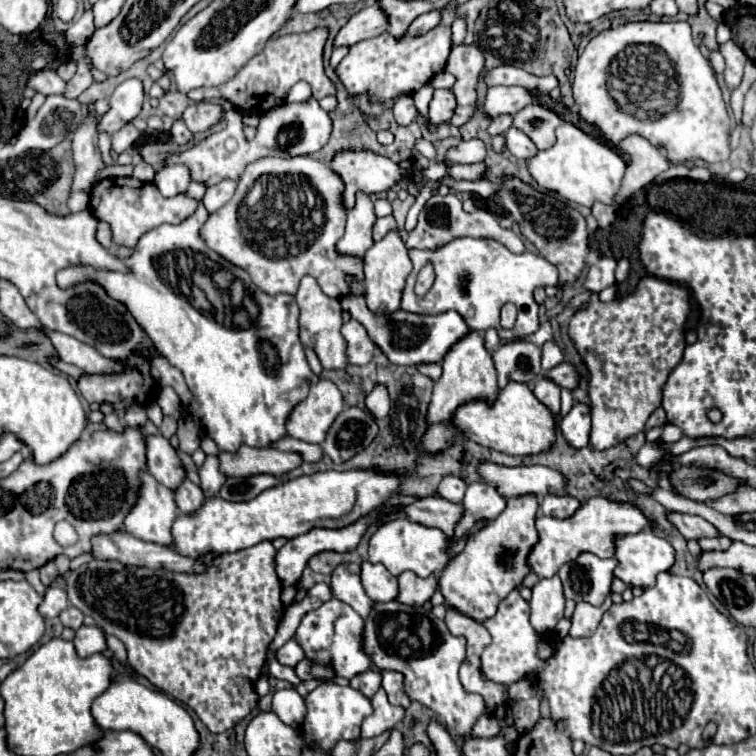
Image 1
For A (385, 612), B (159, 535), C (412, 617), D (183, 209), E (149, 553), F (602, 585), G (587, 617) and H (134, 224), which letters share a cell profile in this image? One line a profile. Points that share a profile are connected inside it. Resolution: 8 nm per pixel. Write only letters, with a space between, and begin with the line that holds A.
A C
B
D H
E
F
G

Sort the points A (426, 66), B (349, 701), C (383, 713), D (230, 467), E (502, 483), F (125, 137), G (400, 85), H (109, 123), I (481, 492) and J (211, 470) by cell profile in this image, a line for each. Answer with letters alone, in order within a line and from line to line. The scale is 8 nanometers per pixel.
A G
B
C
D
E
F
H
I
J

